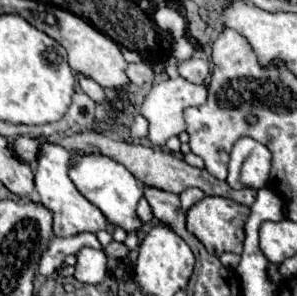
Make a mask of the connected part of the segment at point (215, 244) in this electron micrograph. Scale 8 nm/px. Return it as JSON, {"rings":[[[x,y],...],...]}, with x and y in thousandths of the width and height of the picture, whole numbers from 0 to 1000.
{"rings":[[[690,662],[677,682],[663,682],[650,703],[630,709],[630,777],[663,797],[670,818],[697,838],[704,858],[744,865],[758,851],[798,851],[811,858],[818,845],[818,811],[825,811],[825,743],[838,736],[838,703],[818,689],[798,689],[771,669],[737,669],[737,662]]]}

